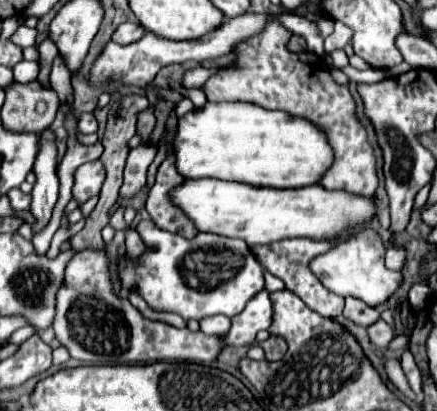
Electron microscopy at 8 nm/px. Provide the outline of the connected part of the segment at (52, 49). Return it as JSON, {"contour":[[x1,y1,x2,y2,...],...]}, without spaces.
{"contour":[[46,38,46,40,40,42,38,50,40,50,40,74,38,74,38,80,40,80,42,84,48,84,50,64,52,64,52,60,58,56,58,48,56,48,54,40]]}

